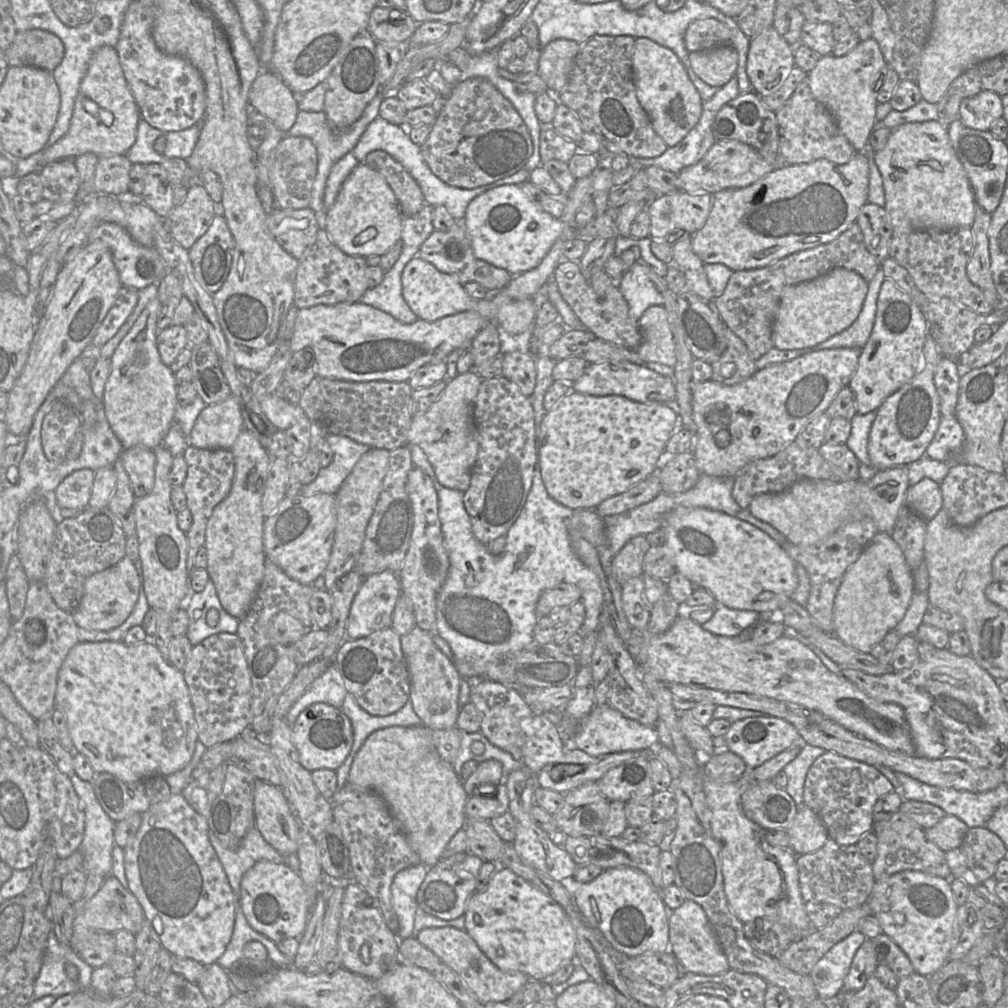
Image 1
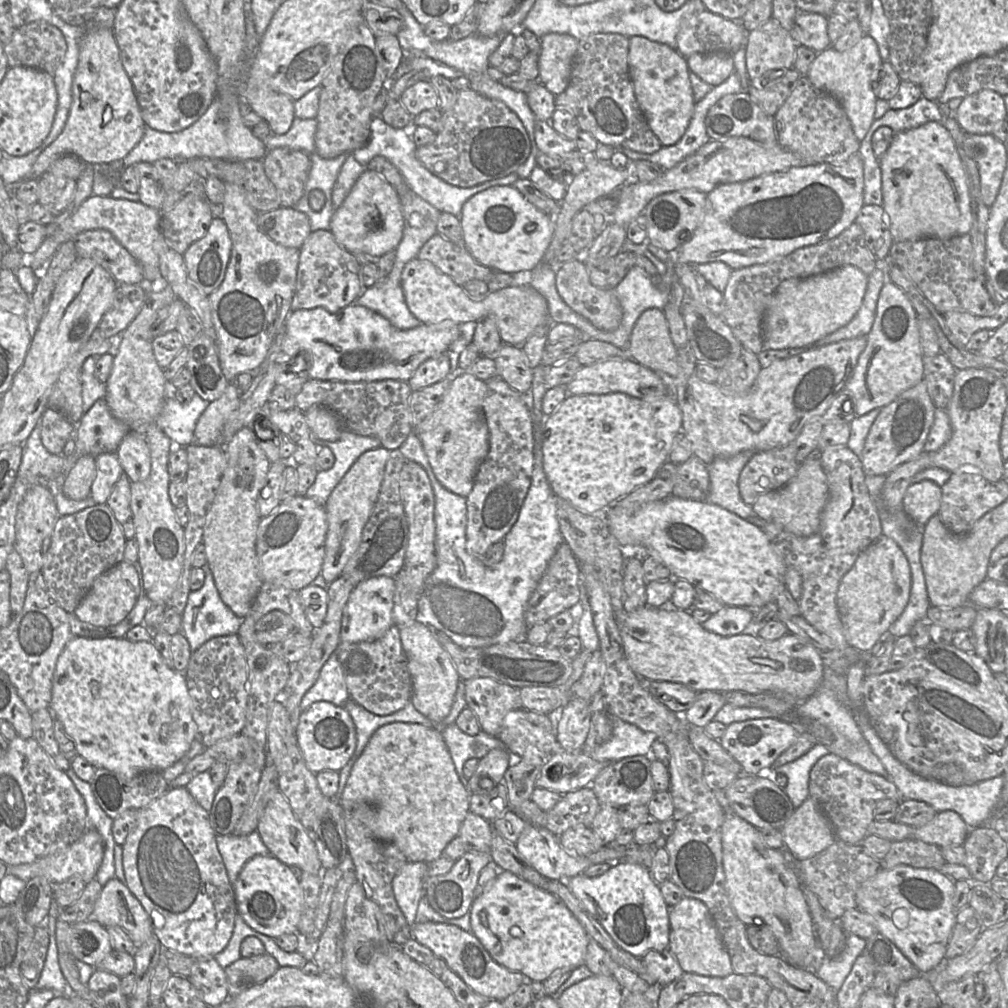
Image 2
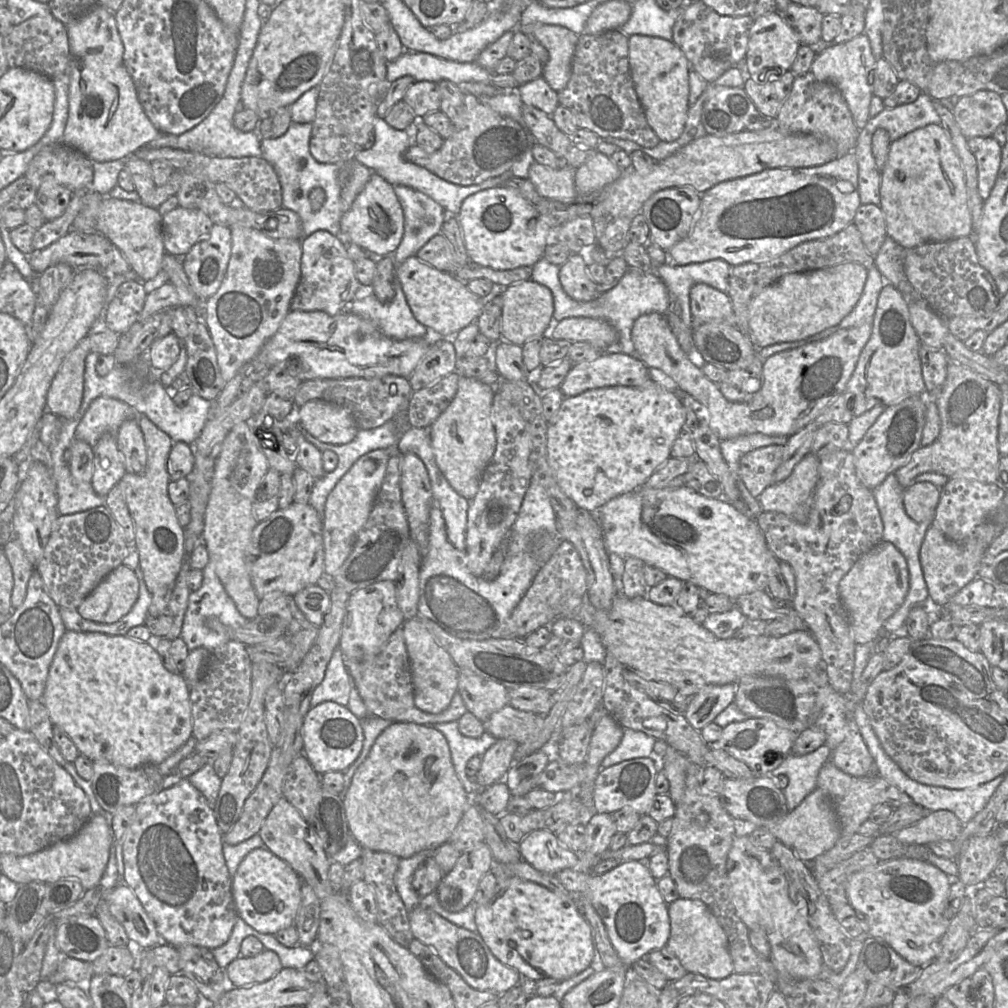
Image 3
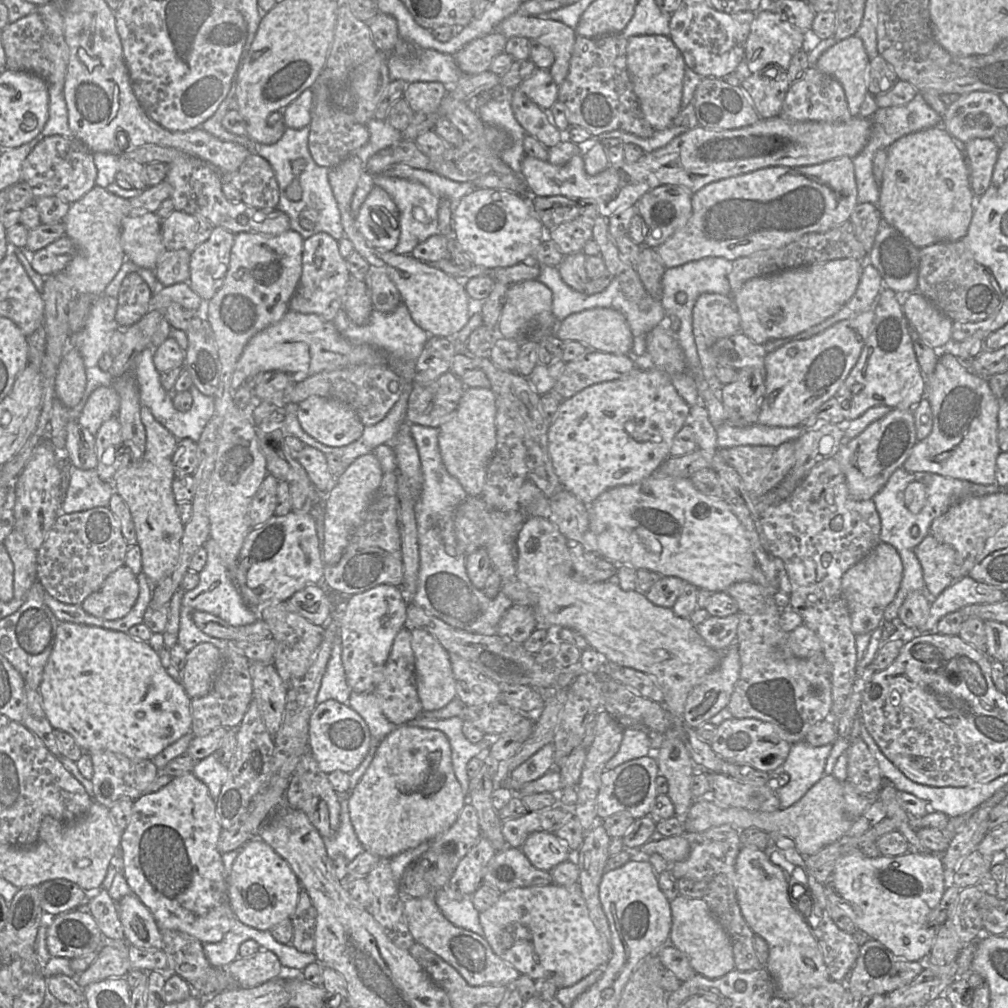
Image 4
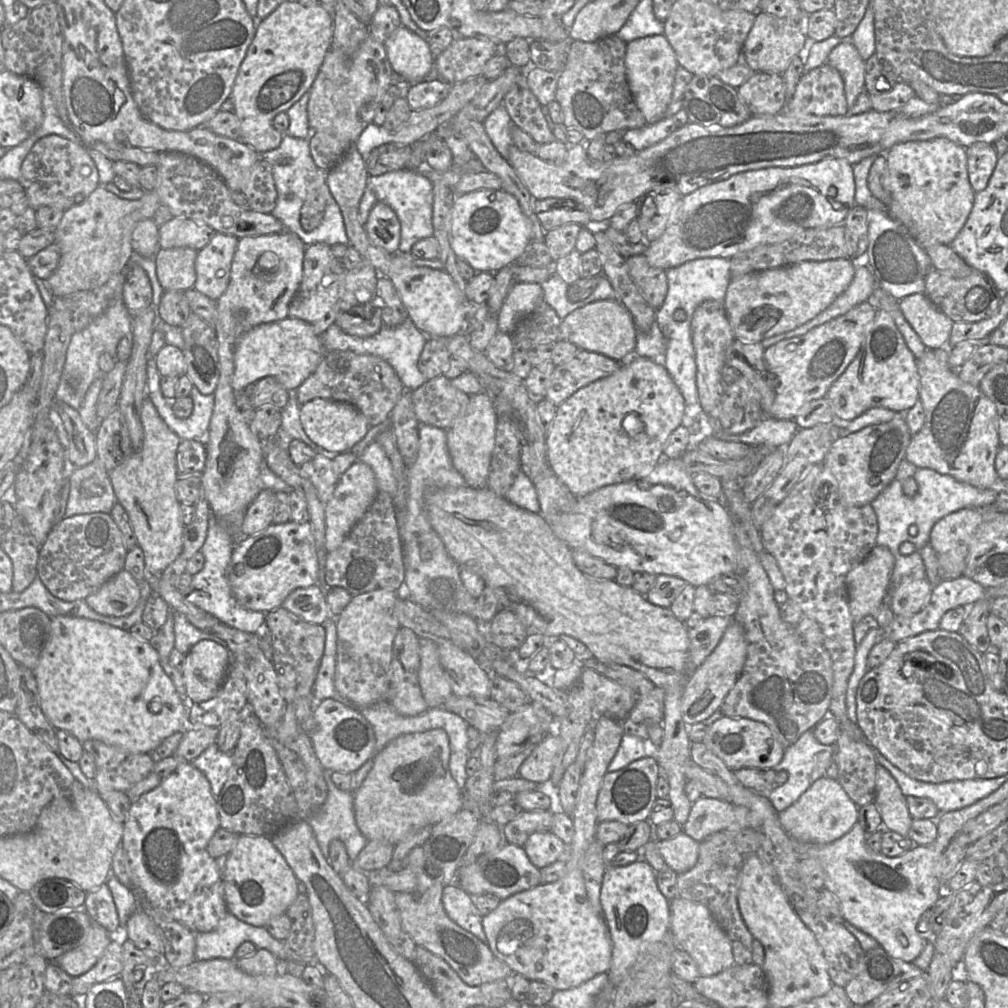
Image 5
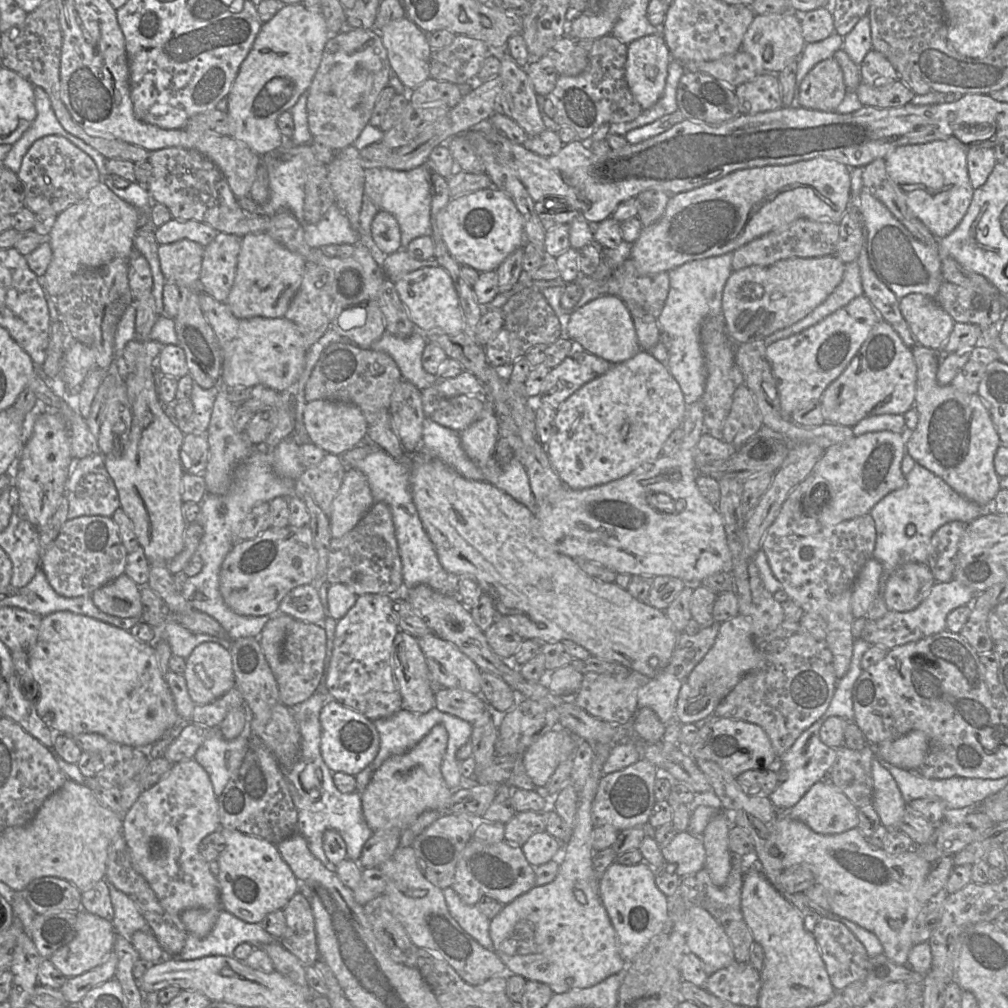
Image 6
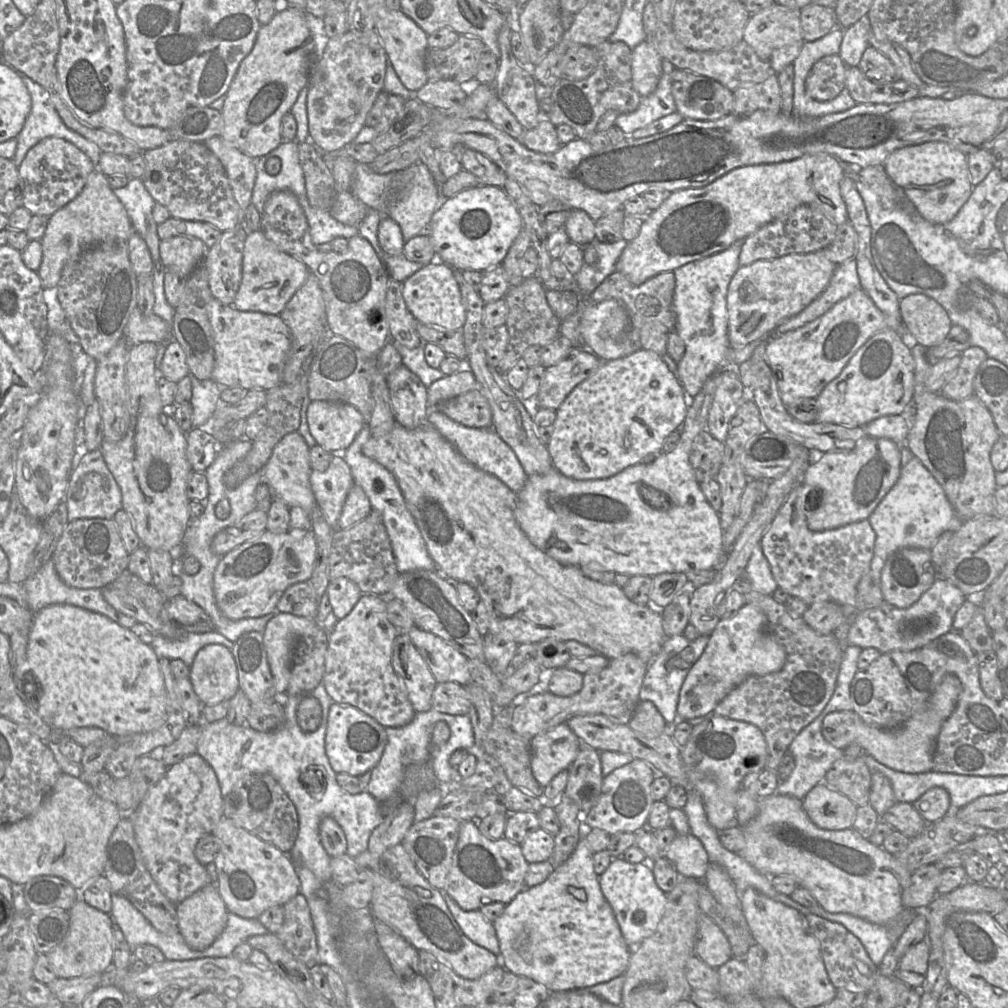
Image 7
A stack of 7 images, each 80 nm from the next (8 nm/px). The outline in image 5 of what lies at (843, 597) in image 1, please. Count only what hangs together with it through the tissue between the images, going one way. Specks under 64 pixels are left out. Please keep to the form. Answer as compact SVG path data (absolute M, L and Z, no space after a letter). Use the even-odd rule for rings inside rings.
M875 545L866 559L848 572L845 584L849 609L854 623L858 623L867 616L874 617L886 601L886 593L894 565L895 558L890 550L885 546Z

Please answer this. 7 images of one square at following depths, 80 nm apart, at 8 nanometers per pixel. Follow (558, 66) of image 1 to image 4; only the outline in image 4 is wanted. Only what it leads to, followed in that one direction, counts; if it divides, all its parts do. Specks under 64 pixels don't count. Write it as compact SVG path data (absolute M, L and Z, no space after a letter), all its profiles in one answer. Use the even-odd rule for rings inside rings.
M516 12L505 18L497 26L496 31L507 39L525 37L550 48L555 59L549 73L558 86L563 83L569 72L572 50L577 37L574 29L559 21Z

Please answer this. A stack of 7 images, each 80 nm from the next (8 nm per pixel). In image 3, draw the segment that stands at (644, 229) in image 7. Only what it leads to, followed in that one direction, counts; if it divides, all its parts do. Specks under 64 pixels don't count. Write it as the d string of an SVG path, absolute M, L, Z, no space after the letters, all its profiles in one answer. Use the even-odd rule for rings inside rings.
M853 152L824 165L806 168L776 168L721 182L701 194L697 217L689 234L667 250L677 265L722 259L731 266L770 261L811 240L831 237L854 221L861 205L858 192L858 163Z

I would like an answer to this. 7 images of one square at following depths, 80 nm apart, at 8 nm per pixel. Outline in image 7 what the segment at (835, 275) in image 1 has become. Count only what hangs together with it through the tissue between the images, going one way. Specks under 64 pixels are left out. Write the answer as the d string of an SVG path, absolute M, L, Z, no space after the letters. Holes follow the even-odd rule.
M825 249L811 254L791 254L772 260L759 260L739 267L729 283L727 293L728 339L732 348L770 338L770 334L780 324L802 312L825 290L835 269L836 265L830 261L829 251Z

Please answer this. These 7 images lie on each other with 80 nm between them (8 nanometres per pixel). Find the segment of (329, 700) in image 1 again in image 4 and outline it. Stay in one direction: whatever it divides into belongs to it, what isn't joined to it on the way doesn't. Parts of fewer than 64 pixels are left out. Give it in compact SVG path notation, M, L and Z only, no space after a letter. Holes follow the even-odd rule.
M339 630L339 636L333 644L326 671L322 677L316 696L317 705L329 699L343 704L348 704L349 702L352 690L347 683L341 653L342 648Z

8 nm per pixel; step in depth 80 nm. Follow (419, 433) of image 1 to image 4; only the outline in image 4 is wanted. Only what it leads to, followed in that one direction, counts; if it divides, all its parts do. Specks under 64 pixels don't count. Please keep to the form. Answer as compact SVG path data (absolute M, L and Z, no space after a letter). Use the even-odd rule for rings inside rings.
M466 388L456 410L438 428L438 445L442 461L468 496L480 496L485 484L487 467L495 452L496 400L490 388Z

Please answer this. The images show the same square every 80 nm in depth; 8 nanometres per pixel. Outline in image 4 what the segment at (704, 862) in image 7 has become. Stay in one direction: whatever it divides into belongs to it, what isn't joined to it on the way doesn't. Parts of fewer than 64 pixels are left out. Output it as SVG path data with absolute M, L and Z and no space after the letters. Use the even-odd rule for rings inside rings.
M672 836L660 841L649 841L638 850L629 850L631 860L647 860L652 854L661 855L670 865L685 860L690 853L689 842L683 836Z

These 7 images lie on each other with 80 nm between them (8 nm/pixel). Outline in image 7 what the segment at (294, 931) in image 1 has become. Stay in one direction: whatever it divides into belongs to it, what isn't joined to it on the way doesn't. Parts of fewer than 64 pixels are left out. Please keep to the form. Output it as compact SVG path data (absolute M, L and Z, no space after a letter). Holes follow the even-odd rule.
M222 817L211 832L220 841L220 850L214 860L218 874L218 889L227 910L243 918L258 918L273 906L284 906L300 893L300 880L290 857L274 845L265 842L228 818Z

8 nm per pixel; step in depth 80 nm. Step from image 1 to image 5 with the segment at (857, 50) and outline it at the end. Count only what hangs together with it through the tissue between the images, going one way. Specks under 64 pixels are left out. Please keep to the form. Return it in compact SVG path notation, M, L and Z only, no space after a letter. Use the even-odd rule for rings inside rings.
M843 41L830 52L827 63L837 69L843 78L849 111L865 90L865 61L850 41Z

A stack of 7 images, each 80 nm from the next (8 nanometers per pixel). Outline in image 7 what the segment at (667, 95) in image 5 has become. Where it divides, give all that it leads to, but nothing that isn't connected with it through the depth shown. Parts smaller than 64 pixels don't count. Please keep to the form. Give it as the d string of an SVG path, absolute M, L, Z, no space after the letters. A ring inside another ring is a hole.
M651 39L638 44L631 51L632 85L645 97L655 91L662 75L663 58Z

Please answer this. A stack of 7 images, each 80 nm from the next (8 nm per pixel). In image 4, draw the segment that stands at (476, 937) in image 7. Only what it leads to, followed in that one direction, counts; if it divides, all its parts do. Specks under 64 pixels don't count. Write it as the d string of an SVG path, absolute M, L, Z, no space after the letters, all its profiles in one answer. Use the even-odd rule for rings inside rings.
M445 886L436 891L435 902L445 918L453 925L484 936L479 922L480 912L474 907L472 897L463 897L460 900L451 899Z

